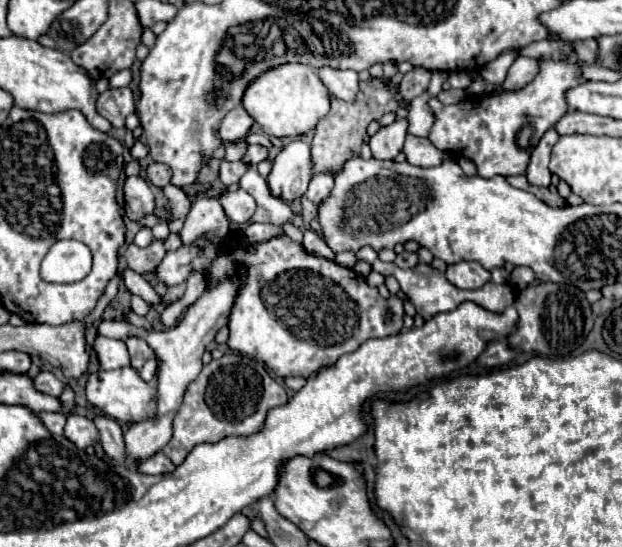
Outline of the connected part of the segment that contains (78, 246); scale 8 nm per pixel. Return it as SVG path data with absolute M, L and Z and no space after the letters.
M59 240L41 262L41 276L47 282L67 284L83 280L91 272L91 252L83 242Z

